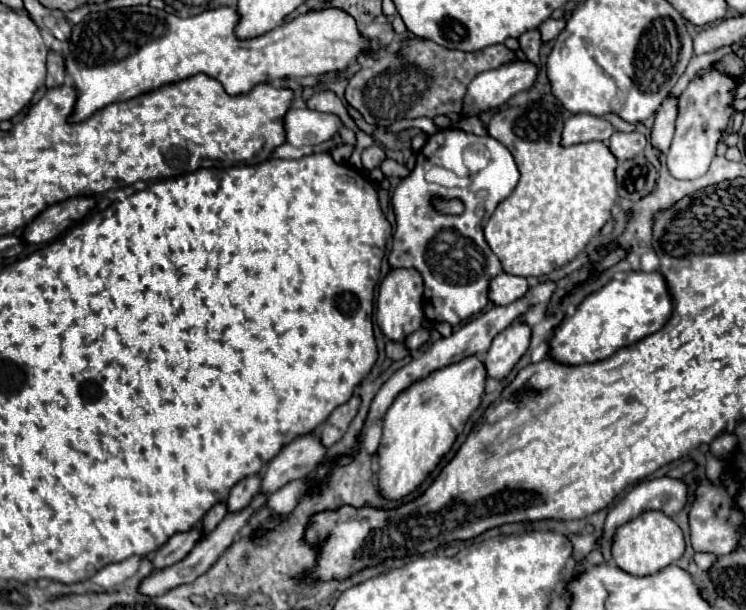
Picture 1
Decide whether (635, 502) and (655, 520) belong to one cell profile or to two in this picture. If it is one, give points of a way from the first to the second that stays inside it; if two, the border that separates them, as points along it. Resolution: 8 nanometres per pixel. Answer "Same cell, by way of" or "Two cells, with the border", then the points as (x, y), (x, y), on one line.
Two cells, with the border (610, 544), (613, 541), (614, 532), (622, 524), (636, 519), (636, 516), (640, 516), (642, 512), (661, 510), (666, 516), (676, 518)

